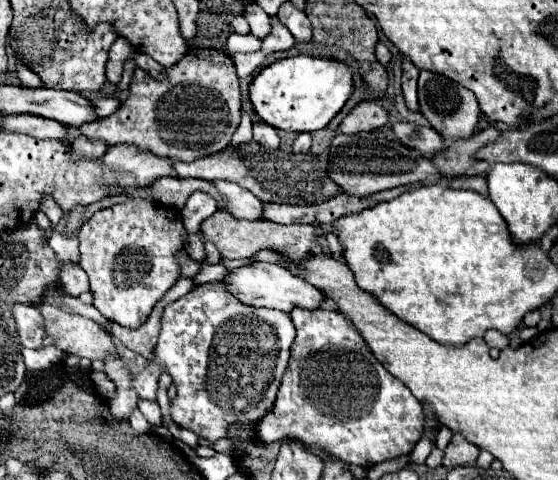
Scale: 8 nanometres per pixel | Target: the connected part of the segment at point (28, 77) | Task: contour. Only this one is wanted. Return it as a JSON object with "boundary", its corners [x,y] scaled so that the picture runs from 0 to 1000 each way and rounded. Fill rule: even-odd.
{"boundary":[[[30,121],[30,154],[34,154],[34,167],[38,167],[38,175],[41,179],[52,179],[52,183],[70,183],[70,179],[77,179],[77,171],[73,171],[73,163],[63,154],[63,150],[56,150],[45,133],[38,133],[38,125]]]}

